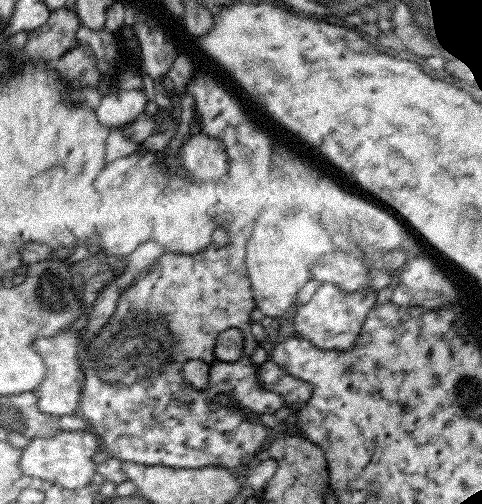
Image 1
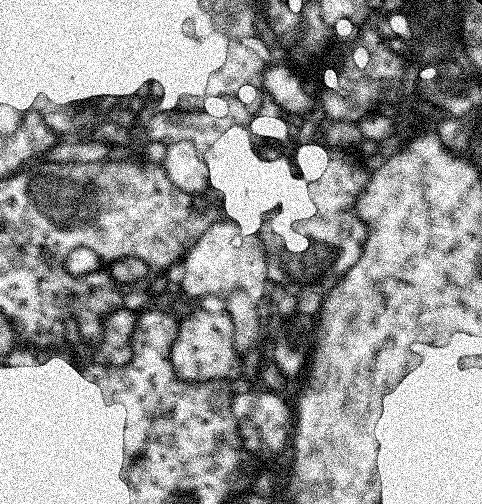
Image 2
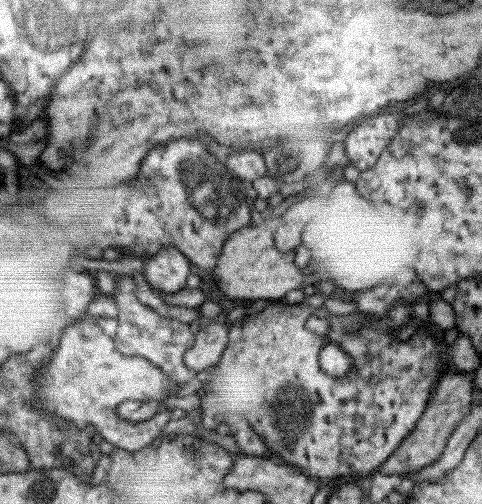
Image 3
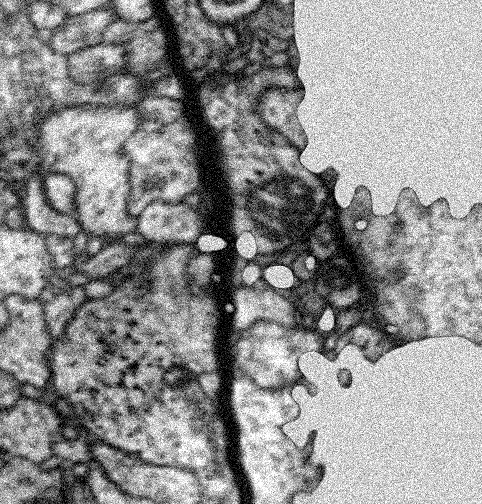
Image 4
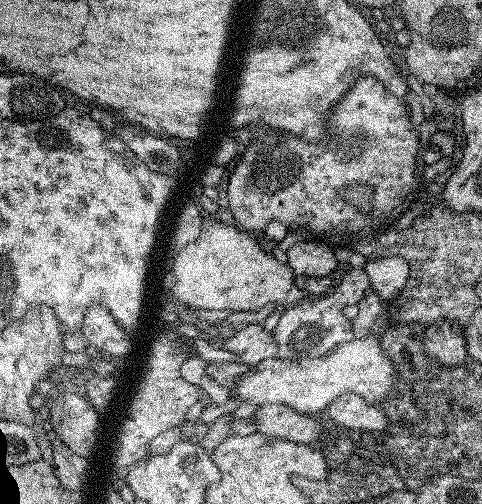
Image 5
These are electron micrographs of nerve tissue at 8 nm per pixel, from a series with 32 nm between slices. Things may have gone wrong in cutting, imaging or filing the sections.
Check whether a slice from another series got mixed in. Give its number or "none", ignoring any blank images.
none

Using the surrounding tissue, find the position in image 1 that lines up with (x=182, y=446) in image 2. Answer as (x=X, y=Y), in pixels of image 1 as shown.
(x=415, y=365)

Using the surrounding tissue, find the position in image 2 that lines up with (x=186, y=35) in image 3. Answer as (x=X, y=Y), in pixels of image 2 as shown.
(x=429, y=316)

